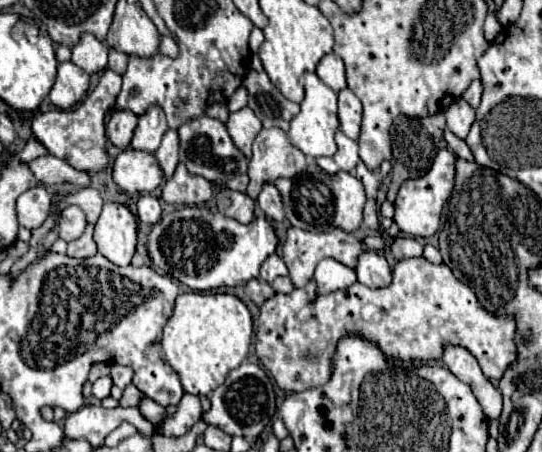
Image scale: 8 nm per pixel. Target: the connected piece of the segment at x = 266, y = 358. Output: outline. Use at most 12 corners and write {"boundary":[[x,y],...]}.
{"boundary":[[403,259],[393,283],[261,305],[255,351],[283,391],[329,381],[341,335],[387,359],[469,349],[487,379],[517,361],[447,265]]}

